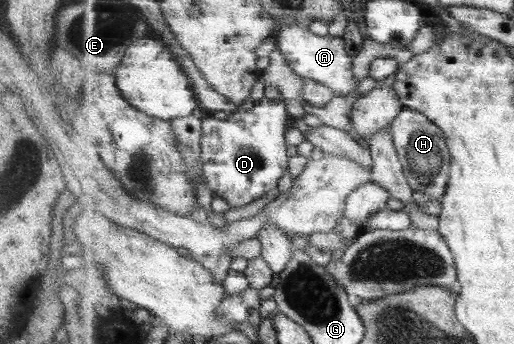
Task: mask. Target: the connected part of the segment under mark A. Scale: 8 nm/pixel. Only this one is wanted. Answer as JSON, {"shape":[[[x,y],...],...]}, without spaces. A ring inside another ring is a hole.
{"shape":[[[282,24],[275,33],[277,49],[299,76],[323,83],[326,87],[332,88],[336,96],[349,95],[358,89],[357,77],[353,70],[353,58],[346,51],[344,39],[329,35],[318,37],[310,33],[306,25]]]}

